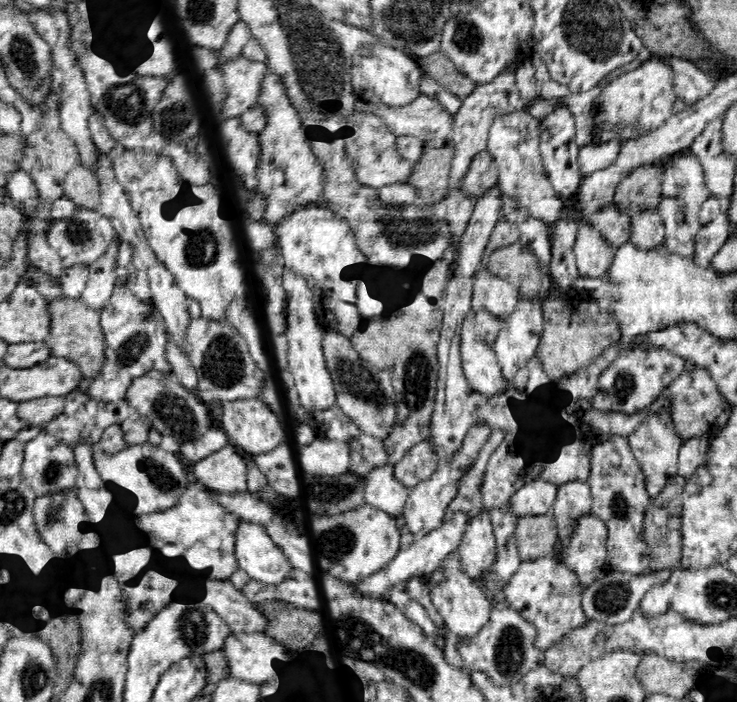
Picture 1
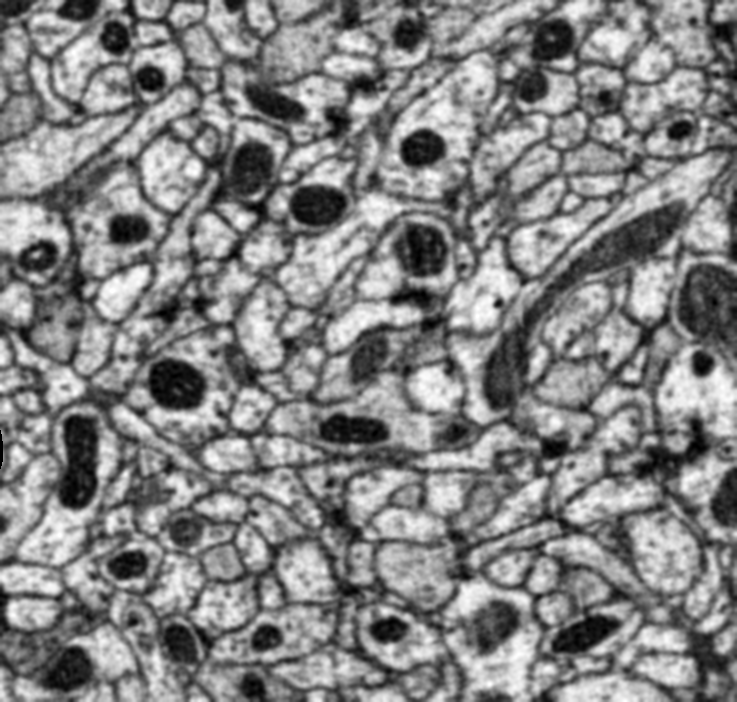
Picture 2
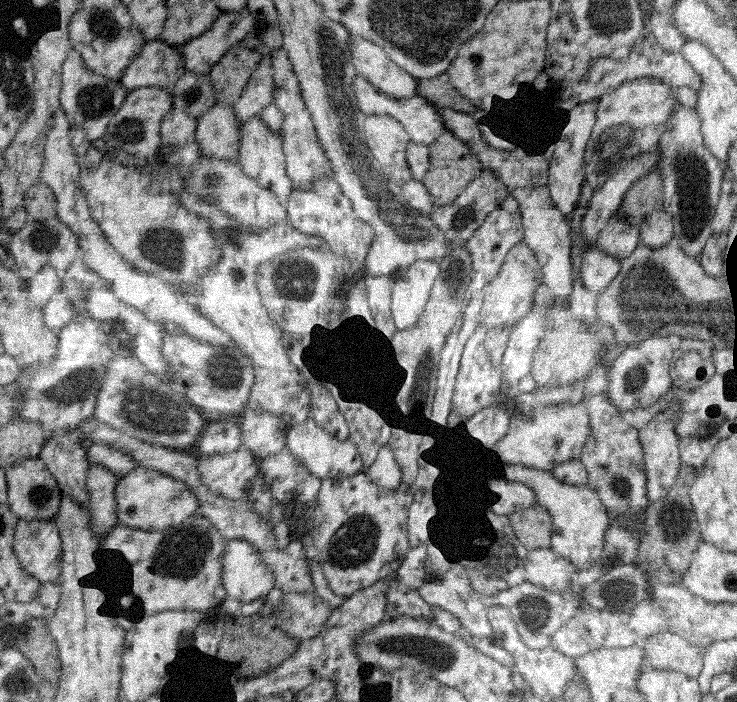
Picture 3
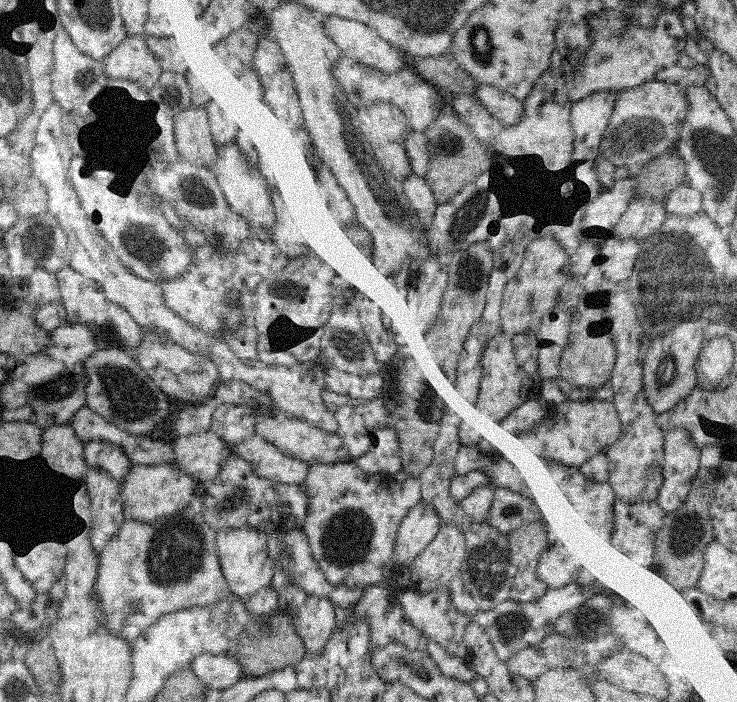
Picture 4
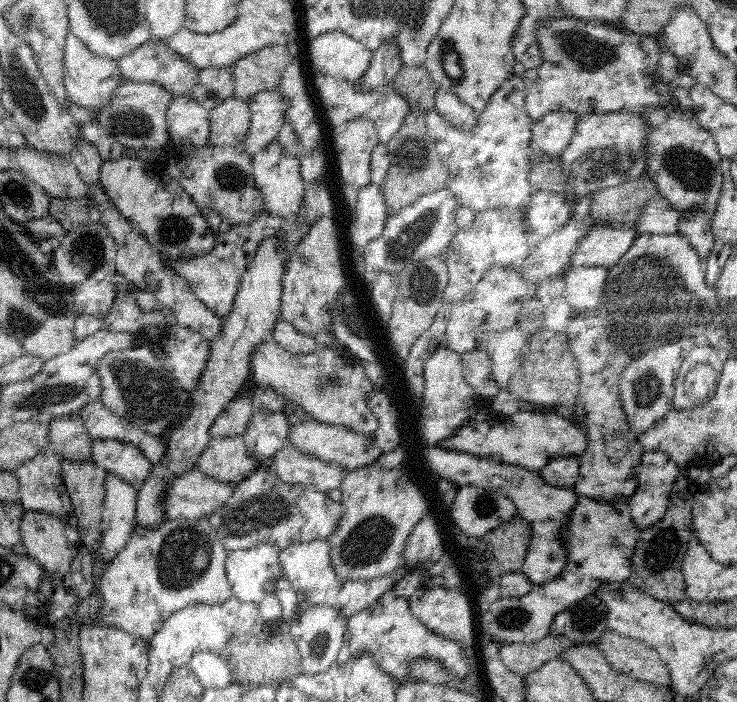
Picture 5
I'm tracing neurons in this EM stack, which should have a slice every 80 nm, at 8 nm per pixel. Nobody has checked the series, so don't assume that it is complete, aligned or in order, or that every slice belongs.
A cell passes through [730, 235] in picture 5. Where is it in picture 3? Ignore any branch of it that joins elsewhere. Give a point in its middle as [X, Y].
[725, 211]

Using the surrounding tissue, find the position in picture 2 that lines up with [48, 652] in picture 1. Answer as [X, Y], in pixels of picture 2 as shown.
[0, 112]

